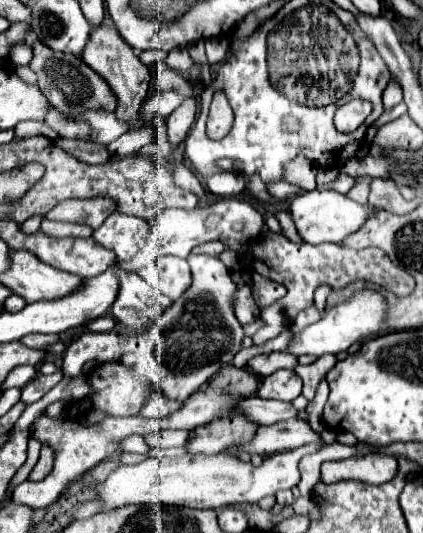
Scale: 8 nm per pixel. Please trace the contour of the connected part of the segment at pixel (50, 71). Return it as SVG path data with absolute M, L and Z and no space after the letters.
M37 40L33 44L33 58L29 68L37 74L41 92L59 112L71 112L75 116L75 112L85 112L87 108L107 108L107 112L113 112L117 106L117 98L109 84L75 54L55 52Z

